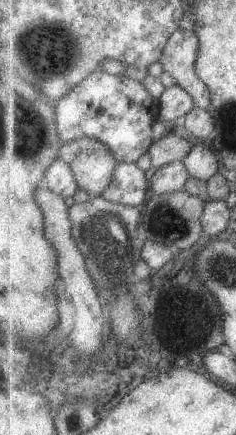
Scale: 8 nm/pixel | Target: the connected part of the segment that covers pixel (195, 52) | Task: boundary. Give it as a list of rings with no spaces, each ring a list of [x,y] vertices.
[[[177,30],[166,47],[161,60],[164,70],[171,73],[197,102],[197,106],[209,109],[213,105],[213,91],[198,74],[197,62],[202,46],[196,30]]]

